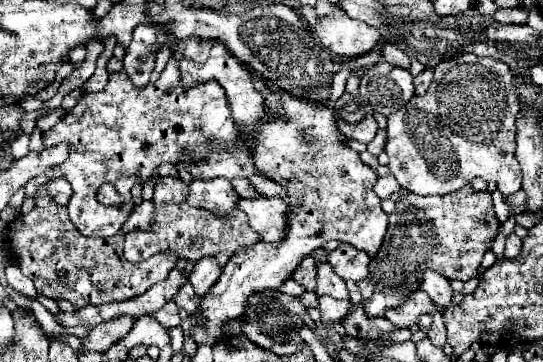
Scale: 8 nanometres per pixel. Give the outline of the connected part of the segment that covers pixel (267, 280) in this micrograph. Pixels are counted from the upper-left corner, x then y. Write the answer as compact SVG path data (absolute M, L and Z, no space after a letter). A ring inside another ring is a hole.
M222 42L212 46L212 54L206 64L196 66L190 58L182 58L180 62L182 84L186 88L198 86L208 80L218 80L220 86L226 90L226 96L232 106L232 114L236 126L252 138L252 156L256 166L264 174L270 174L274 182L286 188L288 198L286 204L290 206L290 228L288 238L276 246L268 242L258 242L252 248L238 250L224 266L218 282L208 290L208 294L200 302L198 316L194 314L192 338L196 344L210 344L214 346L222 338L222 326L230 320L236 320L244 314L248 298L252 294L264 290L276 290L284 280L292 276L304 256L318 250L328 240L348 242L358 250L376 256L380 242L386 234L388 216L380 208L380 198L374 194L376 172L362 164L358 152L348 148L342 140L336 124L332 106L338 96L344 94L346 80L360 68L366 68L364 56L344 62L334 76L330 100L326 104L316 104L302 98L292 98L290 94L272 88L272 92L282 96L286 120L264 120L266 108L264 98L254 90L254 76L242 68L236 56L228 54L228 48Z

